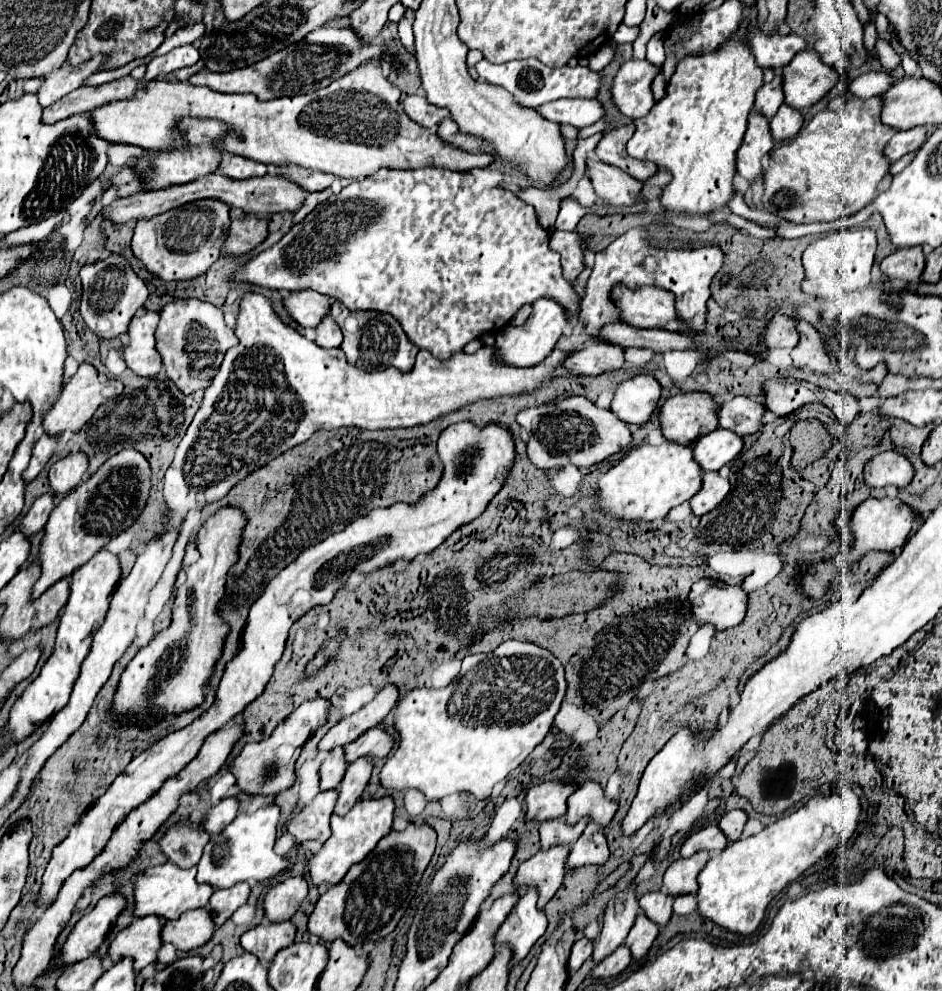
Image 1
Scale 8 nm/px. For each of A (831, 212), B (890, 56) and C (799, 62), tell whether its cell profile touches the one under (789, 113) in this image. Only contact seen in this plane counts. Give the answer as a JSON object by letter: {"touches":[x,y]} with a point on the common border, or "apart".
{"A":{"touches":[791,137]},"B":"apart","C":{"touches":[793,107]}}

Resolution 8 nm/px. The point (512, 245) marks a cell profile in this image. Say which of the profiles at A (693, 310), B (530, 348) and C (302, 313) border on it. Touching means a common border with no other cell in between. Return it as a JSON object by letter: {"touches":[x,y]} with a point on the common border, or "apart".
{"A":{"touches":[578,314]},"B":{"touches":[558,303]},"C":{"touches":[313,290]}}

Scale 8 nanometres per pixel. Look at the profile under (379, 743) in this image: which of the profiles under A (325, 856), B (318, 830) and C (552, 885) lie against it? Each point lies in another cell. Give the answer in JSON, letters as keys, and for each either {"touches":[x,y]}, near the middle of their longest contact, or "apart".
{"A":"apart","B":"apart","C":"apart"}

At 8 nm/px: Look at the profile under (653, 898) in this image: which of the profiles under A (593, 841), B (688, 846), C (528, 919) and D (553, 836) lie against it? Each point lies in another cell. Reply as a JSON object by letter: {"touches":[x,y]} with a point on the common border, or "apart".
{"A":"apart","B":"apart","C":"apart","D":"apart"}

